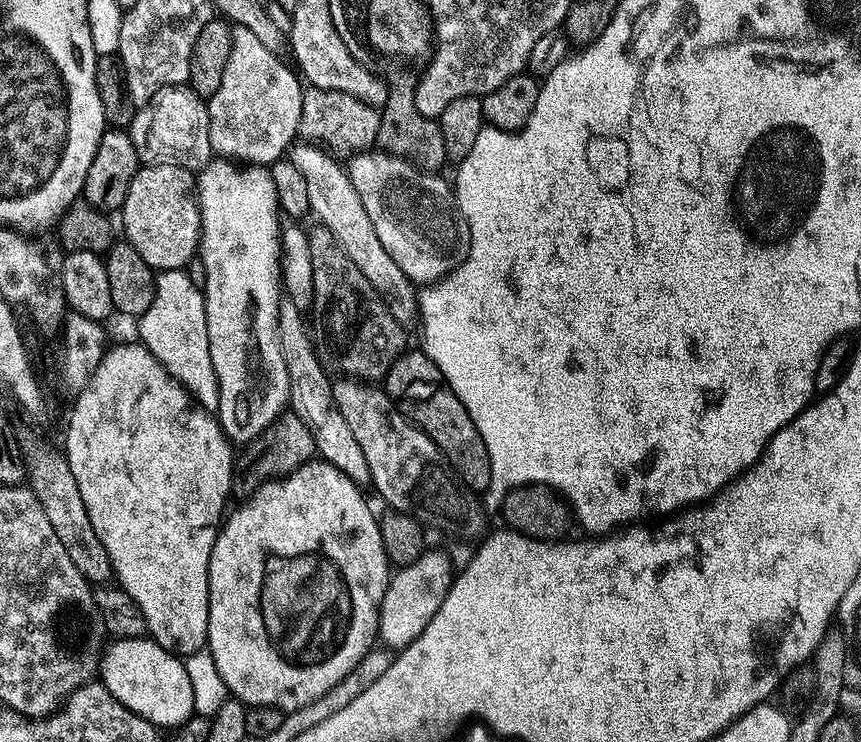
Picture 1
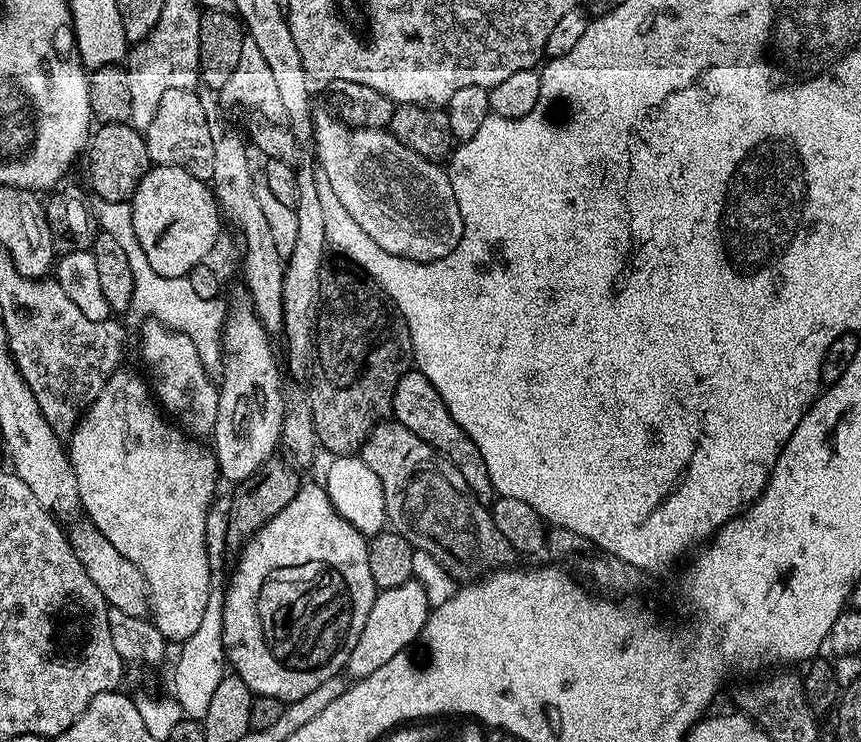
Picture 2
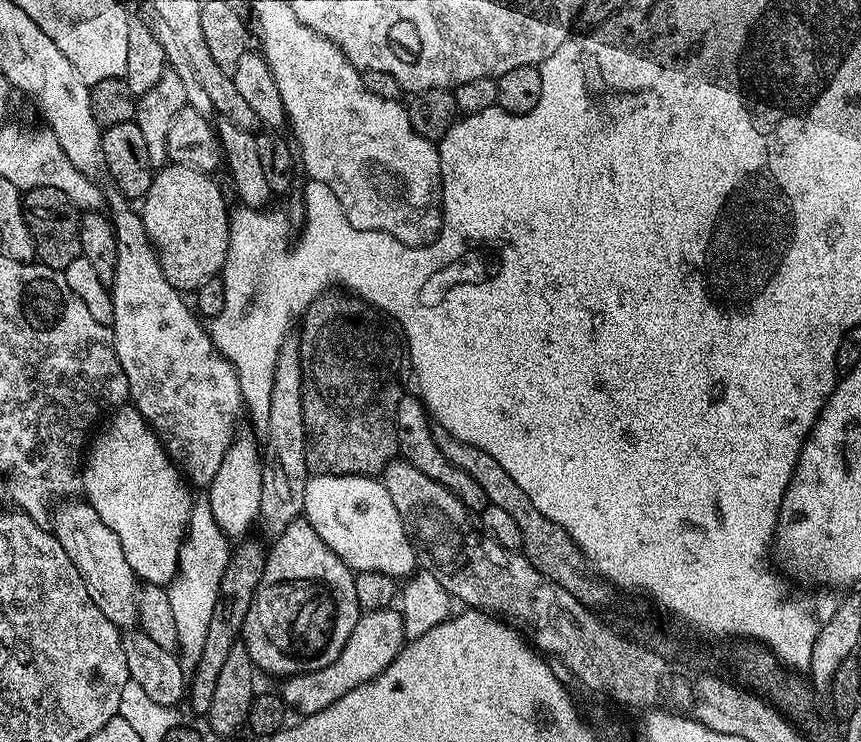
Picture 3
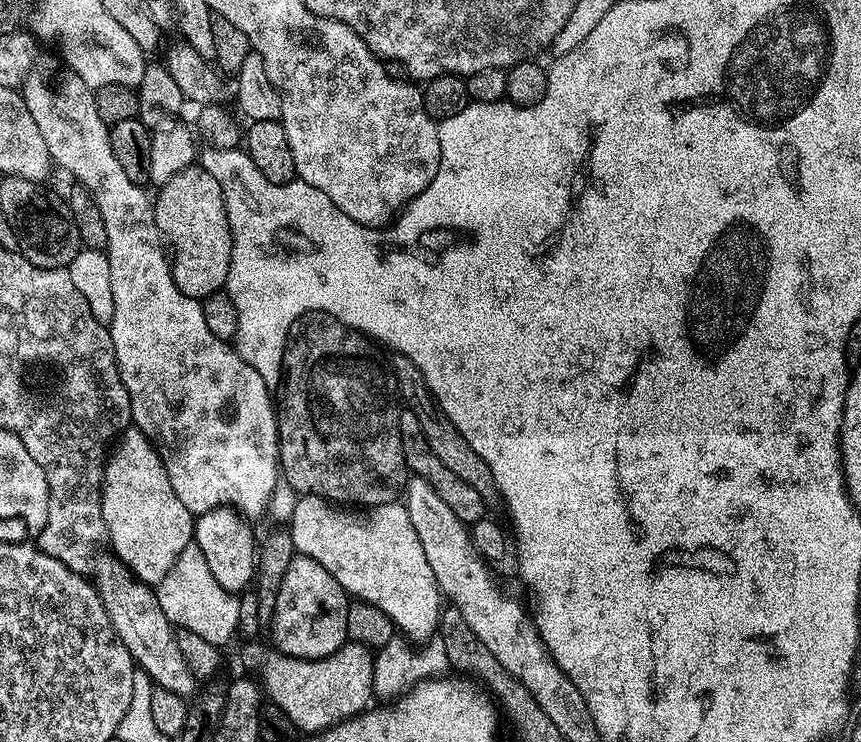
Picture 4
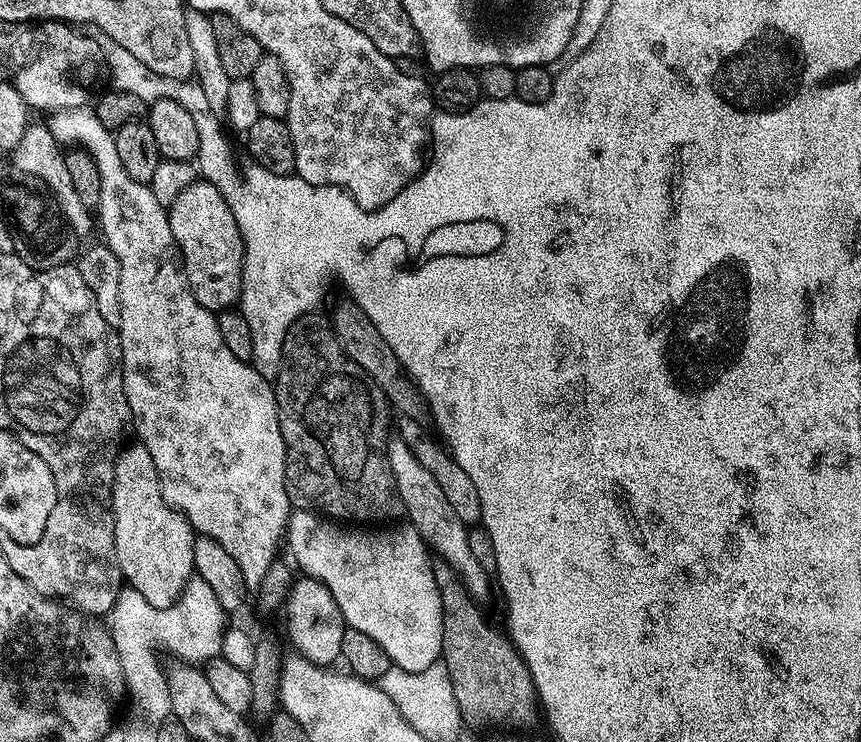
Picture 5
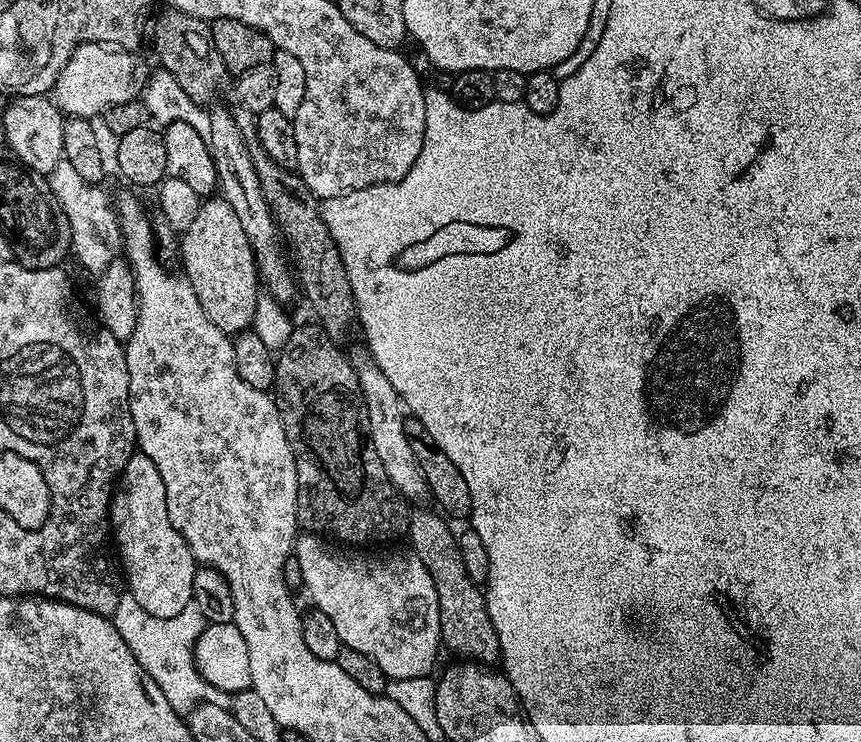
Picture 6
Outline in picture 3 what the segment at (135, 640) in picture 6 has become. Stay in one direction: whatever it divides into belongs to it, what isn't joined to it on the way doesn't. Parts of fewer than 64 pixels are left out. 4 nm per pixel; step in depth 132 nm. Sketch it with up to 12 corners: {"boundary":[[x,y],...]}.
{"boundary":[[193,499],[176,579],[167,585],[178,655],[202,658],[229,537]]}

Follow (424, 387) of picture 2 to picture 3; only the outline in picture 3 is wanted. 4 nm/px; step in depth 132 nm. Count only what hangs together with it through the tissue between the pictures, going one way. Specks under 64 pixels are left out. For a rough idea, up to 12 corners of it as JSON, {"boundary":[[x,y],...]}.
{"boundary":[[405,394],[394,414],[398,452],[426,478],[442,482],[473,514],[486,490],[456,468],[432,437],[419,395]]}

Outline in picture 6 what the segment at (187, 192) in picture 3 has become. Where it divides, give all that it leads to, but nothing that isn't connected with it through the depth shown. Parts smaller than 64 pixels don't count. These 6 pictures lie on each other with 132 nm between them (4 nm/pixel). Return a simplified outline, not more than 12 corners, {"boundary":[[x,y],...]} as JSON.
{"boundary":[[223,198],[179,237],[182,272],[218,330],[251,329],[256,256]]}

